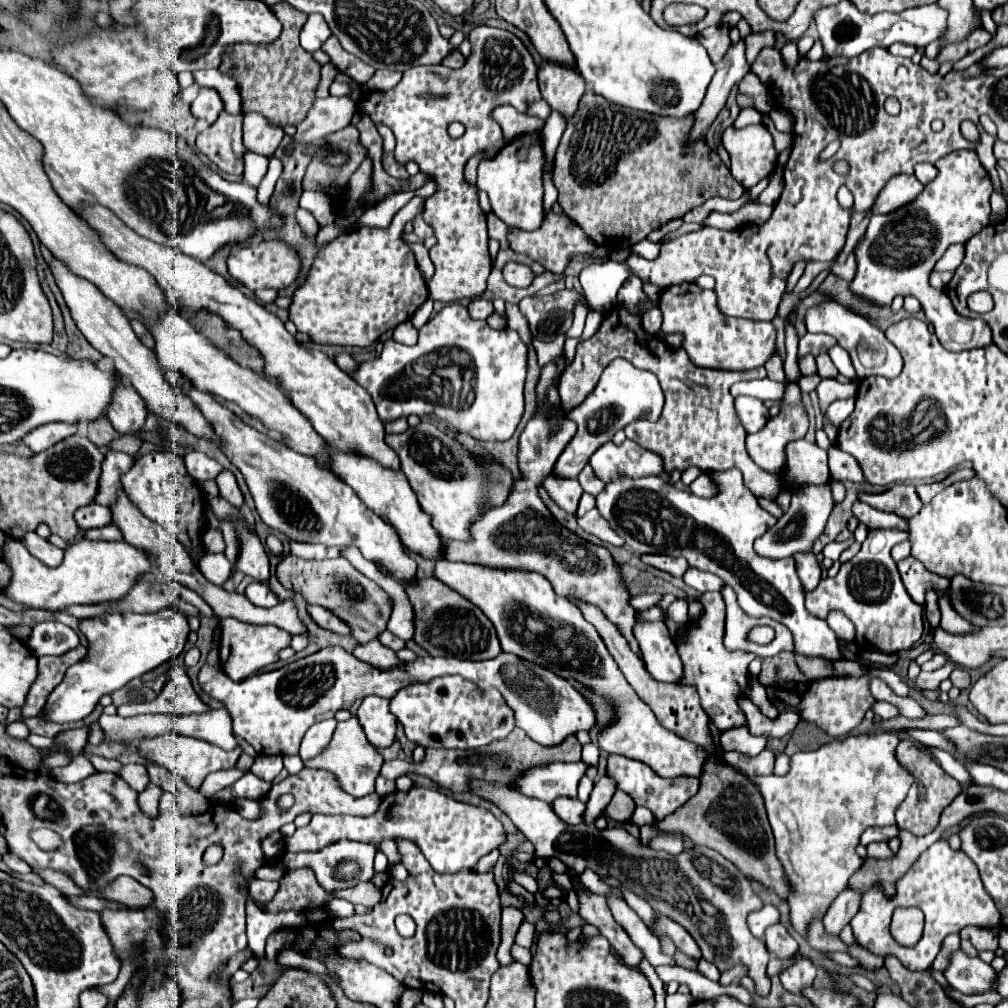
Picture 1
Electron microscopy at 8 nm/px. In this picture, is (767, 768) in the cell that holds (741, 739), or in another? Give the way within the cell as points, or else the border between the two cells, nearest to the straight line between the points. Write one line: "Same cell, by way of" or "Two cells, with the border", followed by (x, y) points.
Two cells, with the border (721, 751), (737, 751), (742, 752), (747, 756), (755, 757), (757, 756), (757, 754), (760, 754), (766, 747), (770, 746)

